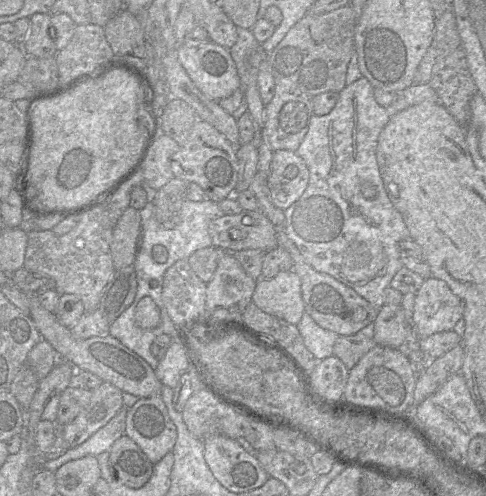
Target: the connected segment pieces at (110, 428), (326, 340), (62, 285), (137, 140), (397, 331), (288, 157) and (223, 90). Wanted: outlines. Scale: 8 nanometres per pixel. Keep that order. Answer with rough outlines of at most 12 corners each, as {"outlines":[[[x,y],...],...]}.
{"outlines":[[[127,408],[79,446],[43,461],[54,472],[65,463],[109,451],[125,433]],[[306,312],[296,325],[317,361],[333,355],[339,334]],[[142,171],[68,233],[33,230],[24,268],[85,312],[113,278],[110,246]],[[118,64],[35,102],[28,178],[45,209],[134,169],[153,91]],[[384,304],[374,323],[379,346],[401,348],[406,320],[401,305]],[[276,150],[268,175],[272,203],[285,210],[309,183],[305,161]],[[185,40],[177,58],[196,87],[219,101],[241,87],[230,49]]]}

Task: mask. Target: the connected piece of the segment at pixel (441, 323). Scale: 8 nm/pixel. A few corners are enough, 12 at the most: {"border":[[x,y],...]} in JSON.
{"border":[[441,279],[415,293],[420,339],[453,330],[462,300]]}

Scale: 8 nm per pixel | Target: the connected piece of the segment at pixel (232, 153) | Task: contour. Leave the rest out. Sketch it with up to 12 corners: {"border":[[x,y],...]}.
{"border":[[206,121],[172,155],[174,178],[218,203],[236,193],[236,147]]}

